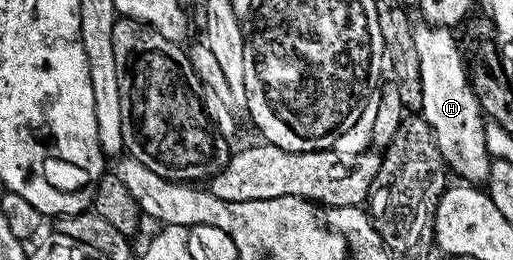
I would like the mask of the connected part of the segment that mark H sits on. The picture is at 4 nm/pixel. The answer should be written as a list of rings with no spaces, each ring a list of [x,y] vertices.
[[[425,23],[415,24],[414,38],[416,39],[416,55],[420,55],[420,79],[422,80],[422,107],[420,115],[432,127],[436,143],[440,147],[442,157],[451,170],[459,173],[461,180],[466,183],[482,183],[490,173],[491,156],[486,149],[484,131],[486,121],[473,88],[468,84],[468,69],[462,66],[462,55],[458,51],[458,41],[455,34],[438,25]]]

